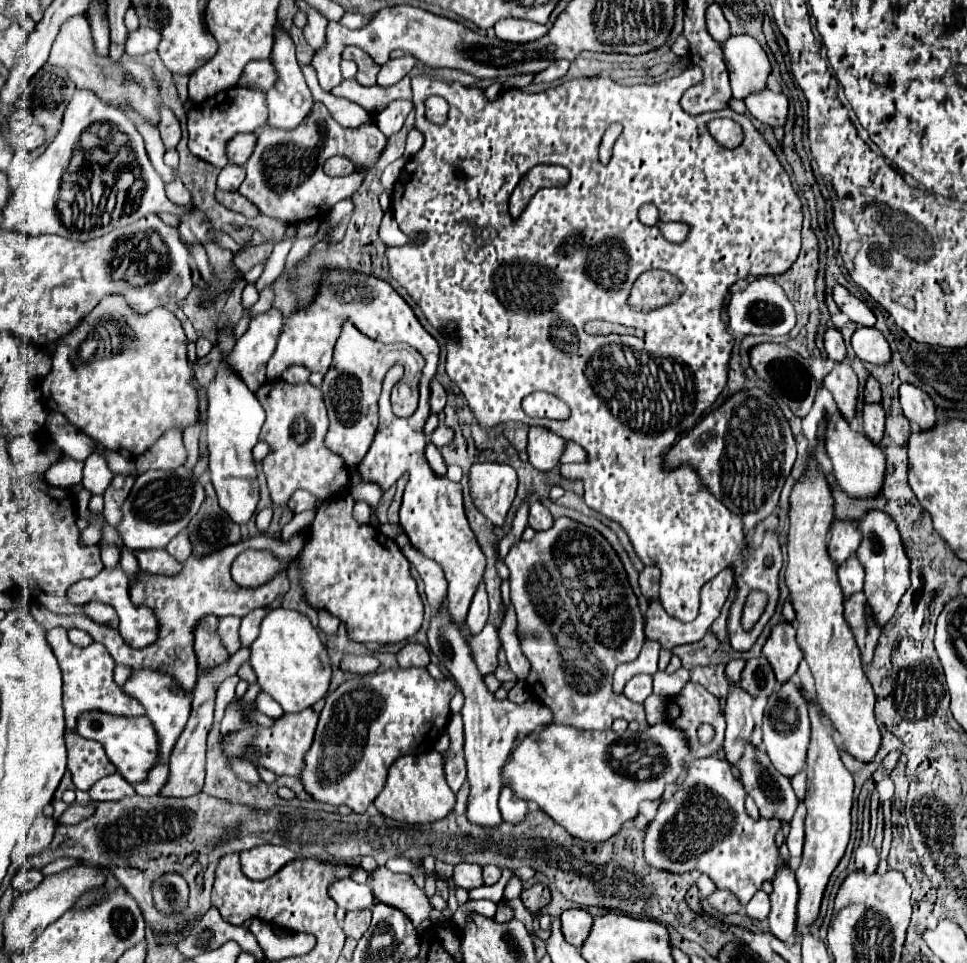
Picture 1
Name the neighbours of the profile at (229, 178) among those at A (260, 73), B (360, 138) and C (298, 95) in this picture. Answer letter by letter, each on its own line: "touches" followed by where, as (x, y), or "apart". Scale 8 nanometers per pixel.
A: apart
B: touches (243, 178)
C: apart

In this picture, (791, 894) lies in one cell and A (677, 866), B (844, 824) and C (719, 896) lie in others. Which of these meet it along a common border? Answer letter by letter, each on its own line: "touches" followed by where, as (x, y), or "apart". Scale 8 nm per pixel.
A: touches (776, 871)
B: touches (796, 904)
C: apart

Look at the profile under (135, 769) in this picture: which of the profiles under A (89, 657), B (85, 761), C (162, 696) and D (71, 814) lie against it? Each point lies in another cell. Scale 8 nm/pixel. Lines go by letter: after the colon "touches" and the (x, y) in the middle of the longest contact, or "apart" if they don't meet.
A: touches (107, 713)
B: touches (101, 745)
C: touches (156, 736)
D: apart

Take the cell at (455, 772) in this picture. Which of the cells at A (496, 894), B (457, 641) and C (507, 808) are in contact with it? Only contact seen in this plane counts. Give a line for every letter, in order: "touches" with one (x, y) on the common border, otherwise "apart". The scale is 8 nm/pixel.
A: apart
B: touches (465, 766)
C: apart

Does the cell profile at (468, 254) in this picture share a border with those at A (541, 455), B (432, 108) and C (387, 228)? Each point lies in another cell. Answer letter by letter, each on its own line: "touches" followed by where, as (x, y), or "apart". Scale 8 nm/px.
A: touches (550, 430)
B: touches (428, 118)
C: touches (399, 226)

